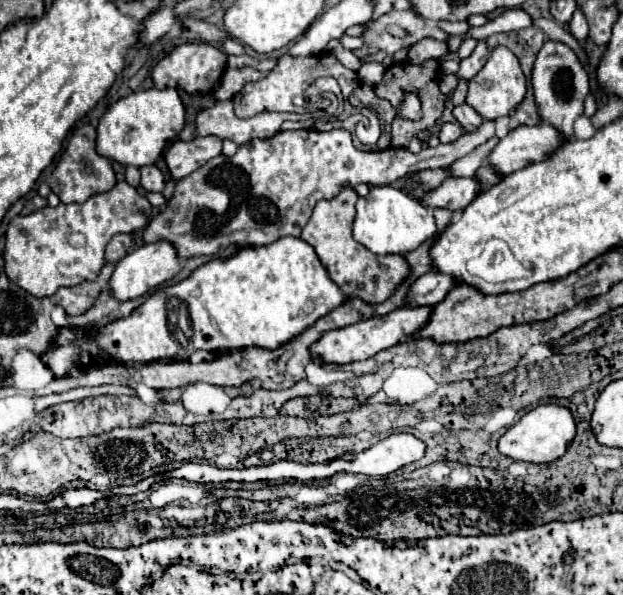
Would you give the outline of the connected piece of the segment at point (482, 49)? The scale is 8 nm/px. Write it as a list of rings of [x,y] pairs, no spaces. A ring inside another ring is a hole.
[[[480,39],[476,43],[476,49],[472,51],[472,55],[468,59],[462,59],[460,61],[460,71],[458,71],[458,77],[462,79],[472,79],[486,63],[486,59],[490,57],[490,51],[488,51],[488,45],[486,45],[486,39]]]

